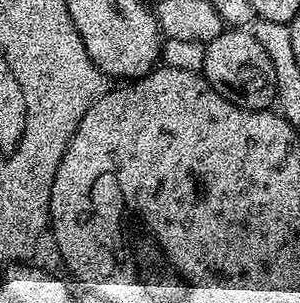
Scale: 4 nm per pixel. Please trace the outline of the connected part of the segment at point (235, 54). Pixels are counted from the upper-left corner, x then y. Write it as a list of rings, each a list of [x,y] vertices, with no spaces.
[[[222,30],[214,40],[204,45],[205,68],[203,75],[206,82],[227,102],[247,110],[265,110],[277,99],[275,90],[275,66],[267,58],[267,50],[255,42],[252,31]]]

